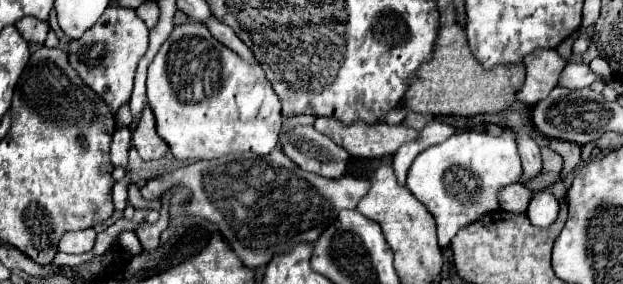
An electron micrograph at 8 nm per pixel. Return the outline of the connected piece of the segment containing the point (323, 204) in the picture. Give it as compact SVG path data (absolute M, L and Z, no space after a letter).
M279 148L267 156L243 152L195 162L147 180L147 184L141 188L141 196L149 202L157 200L175 184L183 184L193 192L187 214L203 216L215 222L223 238L249 268L265 266L275 254L289 252L293 248L291 244L315 242L315 238L319 238L319 234L323 234L323 230L335 222L339 210L357 208L359 198L367 194L367 180L353 176L327 180L313 172L301 170Z

